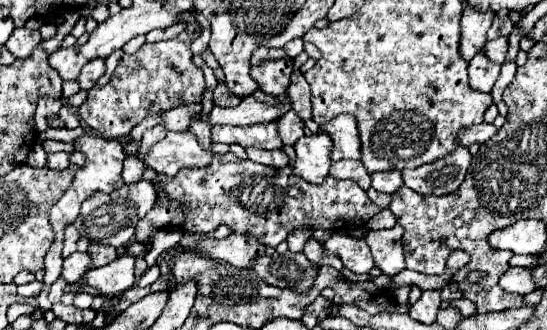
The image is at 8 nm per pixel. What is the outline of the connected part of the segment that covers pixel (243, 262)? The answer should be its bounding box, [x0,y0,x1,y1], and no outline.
[180,233,266,269]

